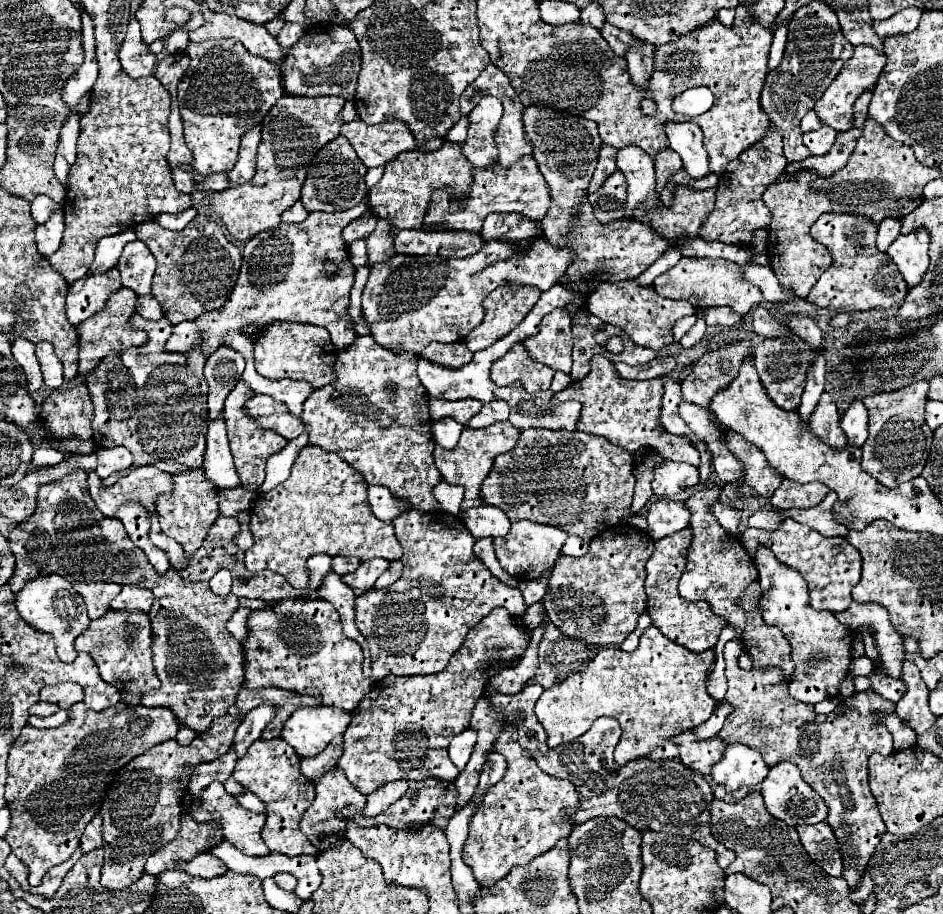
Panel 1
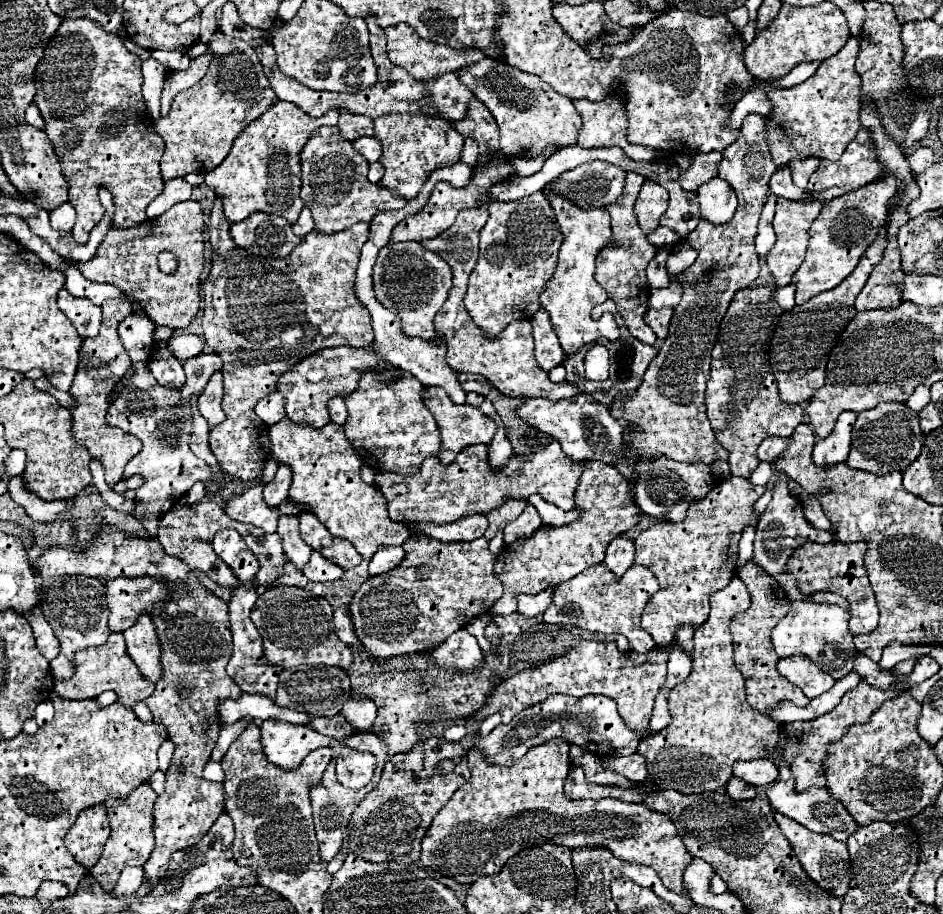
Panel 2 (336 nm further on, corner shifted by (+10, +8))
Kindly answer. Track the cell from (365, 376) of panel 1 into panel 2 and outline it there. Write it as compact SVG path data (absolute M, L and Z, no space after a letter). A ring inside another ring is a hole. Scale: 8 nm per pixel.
M408 371L386 379L384 373L362 373L360 385L346 397L348 419L342 425L348 443L378 473L412 475L428 457L440 453L440 429L432 413L422 403L422 383Z

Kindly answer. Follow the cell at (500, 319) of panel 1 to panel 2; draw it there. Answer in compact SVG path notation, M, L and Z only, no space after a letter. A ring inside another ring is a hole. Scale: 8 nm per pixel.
M542 193L516 201L496 201L488 211L490 217L480 231L480 257L468 281L464 307L474 323L494 337L508 323L532 319L536 309L540 309L538 295L556 267L562 233Z

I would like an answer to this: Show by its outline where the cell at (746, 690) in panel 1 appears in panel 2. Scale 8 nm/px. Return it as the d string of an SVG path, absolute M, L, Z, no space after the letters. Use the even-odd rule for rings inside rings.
M916 657L900 661L894 669L892 669L892 685L888 689L880 689L880 687L870 687L866 681L860 681L854 689L850 689L842 701L828 713L824 713L822 717L810 719L810 721L794 721L794 723L782 723L780 725L780 741L776 743L776 749L768 751L768 759L774 761L776 765L780 763L788 763L794 779L796 779L796 791L800 789L808 789L808 787L824 787L826 789L826 777L824 777L824 761L828 757L828 745L840 741L840 737L844 737L844 733L848 731L848 727L856 725L856 723L866 723L872 713L876 709L880 709L880 705L884 701L888 701L890 697L896 697L900 693L904 693L904 681L908 677L908 673L912 673L916 663Z

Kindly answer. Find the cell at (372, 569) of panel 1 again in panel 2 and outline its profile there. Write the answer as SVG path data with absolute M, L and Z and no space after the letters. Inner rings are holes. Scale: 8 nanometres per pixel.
M314 551L302 573L310 581L336 581L336 579L340 579L344 575L344 569L340 569L338 565L334 565L326 557L320 557L318 551Z

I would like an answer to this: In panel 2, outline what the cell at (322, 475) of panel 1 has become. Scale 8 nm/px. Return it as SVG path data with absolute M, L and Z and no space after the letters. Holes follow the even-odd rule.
M284 417L284 421L270 427L270 443L274 461L292 469L288 499L292 503L306 505L334 537L350 541L362 559L372 559L376 549L382 545L402 545L410 537L404 523L388 517L384 495L360 479L360 455L354 453L340 425L328 423L316 429L312 425L296 425Z

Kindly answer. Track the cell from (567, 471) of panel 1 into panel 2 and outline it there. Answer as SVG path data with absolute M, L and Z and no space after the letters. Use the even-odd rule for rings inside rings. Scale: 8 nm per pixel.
M536 435L528 445L532 445L532 457L516 457L496 473L488 465L488 445L468 445L456 455L450 465L442 465L438 459L426 459L422 469L412 477L400 477L396 473L376 473L376 485L388 501L388 513L394 521L402 523L450 523L470 513L490 513L504 503L504 497L528 499L532 493L538 493L544 501L554 503L562 511L574 507L576 485L580 483L580 473L588 461L570 461L560 449L560 443L554 437L548 437L548 443L542 443L542 437Z

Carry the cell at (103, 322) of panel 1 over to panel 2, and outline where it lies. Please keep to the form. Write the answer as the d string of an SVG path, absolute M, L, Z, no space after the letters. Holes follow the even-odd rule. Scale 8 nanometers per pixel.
M110 299L102 303L102 311L104 311L104 323L102 329L96 337L88 337L84 339L82 347L80 347L80 361L78 361L78 371L76 377L72 381L70 393L74 395L74 399L78 401L78 407L72 411L72 419L74 419L74 437L78 443L82 443L90 457L100 459L104 469L106 469L106 483L110 487L114 487L124 473L124 465L142 449L142 443L138 437L122 431L122 429L114 429L108 427L104 423L106 417L106 409L108 409L108 397L110 391L114 389L114 385L120 381L120 377L130 369L130 357L124 349L124 345L120 343L120 335L118 335L118 325L120 321L124 321L130 313L134 313L134 307L130 301L126 299Z

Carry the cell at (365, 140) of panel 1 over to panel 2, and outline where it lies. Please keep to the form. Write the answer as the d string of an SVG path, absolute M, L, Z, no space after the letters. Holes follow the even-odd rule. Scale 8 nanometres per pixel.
M358 137L356 141L352 141L352 145L354 145L354 149L356 149L360 155L364 155L370 163L378 161L380 155L382 155L382 145L380 145L380 141L378 141L376 137Z

